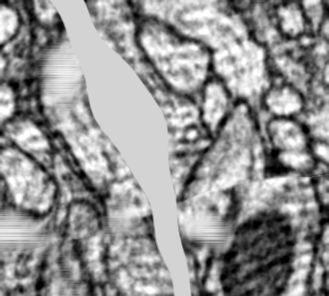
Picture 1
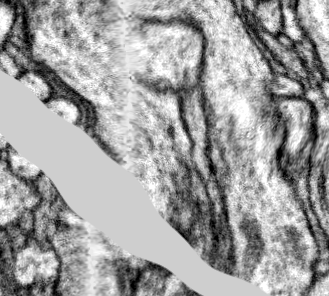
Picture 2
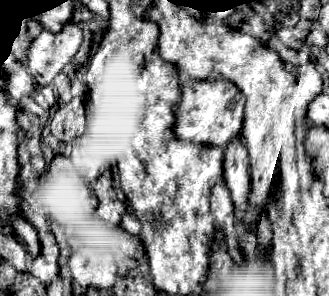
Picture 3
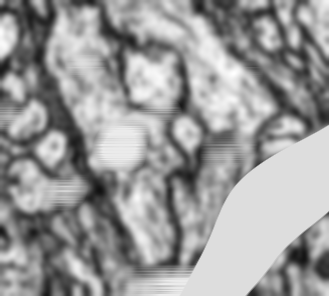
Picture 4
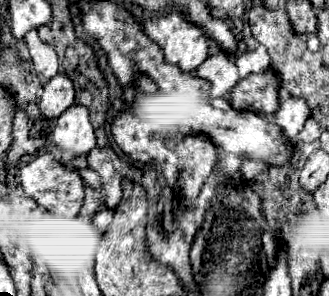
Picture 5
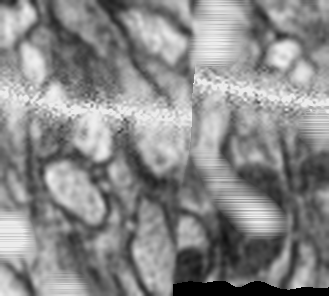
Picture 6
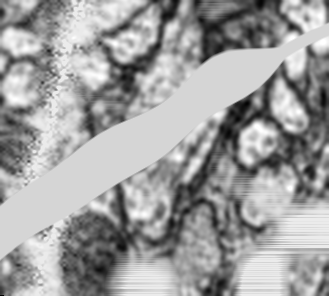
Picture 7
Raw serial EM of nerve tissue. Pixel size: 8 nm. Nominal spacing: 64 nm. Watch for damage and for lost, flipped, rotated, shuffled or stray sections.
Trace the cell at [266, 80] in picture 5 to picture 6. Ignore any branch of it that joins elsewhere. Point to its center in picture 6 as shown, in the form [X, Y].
[241, 54]

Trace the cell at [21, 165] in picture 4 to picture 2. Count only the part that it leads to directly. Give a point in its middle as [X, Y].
[7, 197]

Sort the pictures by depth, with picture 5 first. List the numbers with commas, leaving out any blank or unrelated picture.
5, 6, 7, 1, 4, 3, 2

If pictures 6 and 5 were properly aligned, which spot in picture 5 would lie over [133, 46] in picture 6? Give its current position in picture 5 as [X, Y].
[154, 56]

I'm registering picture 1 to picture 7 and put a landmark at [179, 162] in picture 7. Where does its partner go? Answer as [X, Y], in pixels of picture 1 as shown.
[105, 168]

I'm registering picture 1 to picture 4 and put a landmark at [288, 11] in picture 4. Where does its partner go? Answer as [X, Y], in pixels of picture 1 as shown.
[314, 1]

